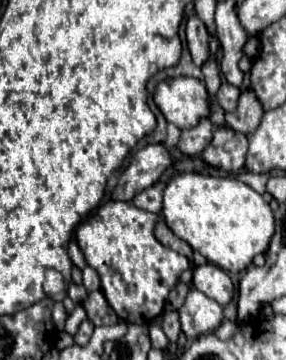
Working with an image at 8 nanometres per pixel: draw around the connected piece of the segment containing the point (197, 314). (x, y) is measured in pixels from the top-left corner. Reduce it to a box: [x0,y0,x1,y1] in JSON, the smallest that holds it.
[178,287,222,339]

